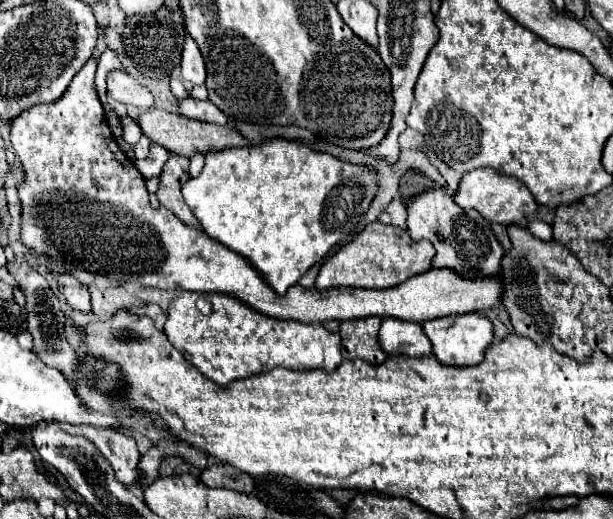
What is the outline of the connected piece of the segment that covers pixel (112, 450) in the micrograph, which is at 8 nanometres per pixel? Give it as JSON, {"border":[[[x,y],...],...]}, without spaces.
{"border":[[[65,422],[59,426],[63,432],[71,436],[85,436],[89,442],[93,442],[99,448],[99,452],[111,462],[119,482],[123,482],[125,486],[137,482],[139,452],[131,436],[127,436],[117,428],[97,428],[97,426],[85,426],[85,424],[75,426]]]}

